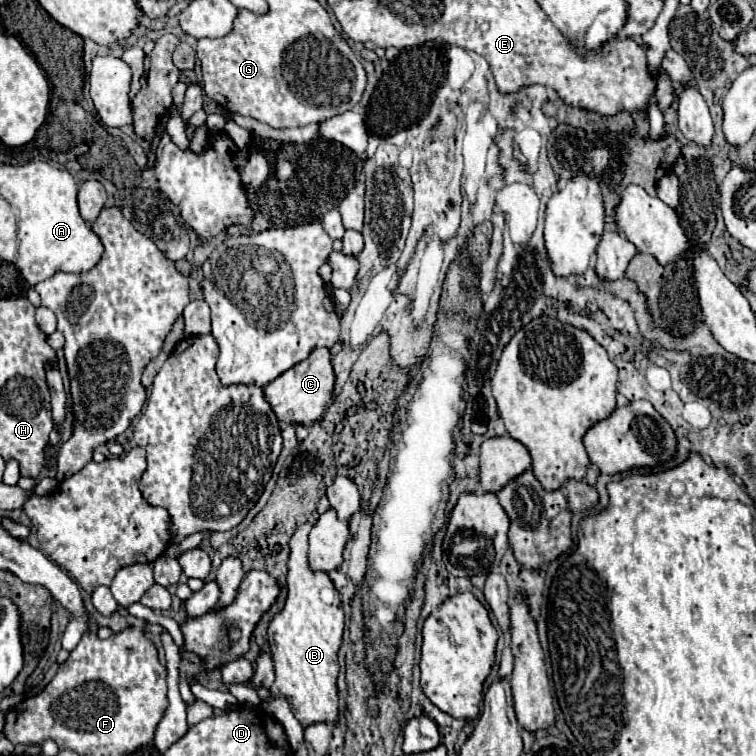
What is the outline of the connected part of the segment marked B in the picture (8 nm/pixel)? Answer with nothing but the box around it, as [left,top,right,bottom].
[268,524,344,728]

